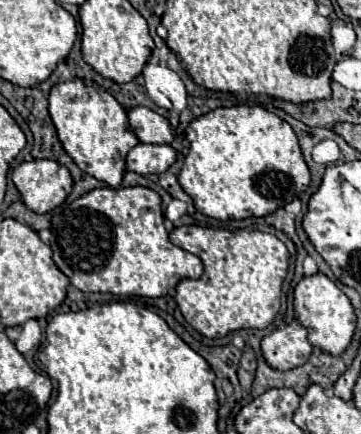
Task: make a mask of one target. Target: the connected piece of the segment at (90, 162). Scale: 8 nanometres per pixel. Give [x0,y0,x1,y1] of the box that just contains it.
[49,79,139,187]

